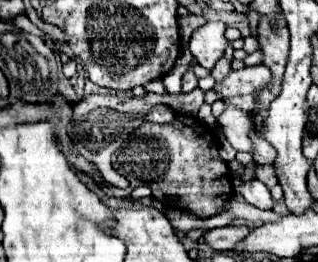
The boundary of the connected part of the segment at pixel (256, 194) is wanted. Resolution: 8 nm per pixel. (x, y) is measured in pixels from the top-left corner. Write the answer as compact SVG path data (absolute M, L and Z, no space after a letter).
M250 179L250 181L242 181L238 187L234 187L234 193L242 195L246 203L258 207L258 209L272 209L274 201L270 197L270 191L264 183L260 183L258 179Z

